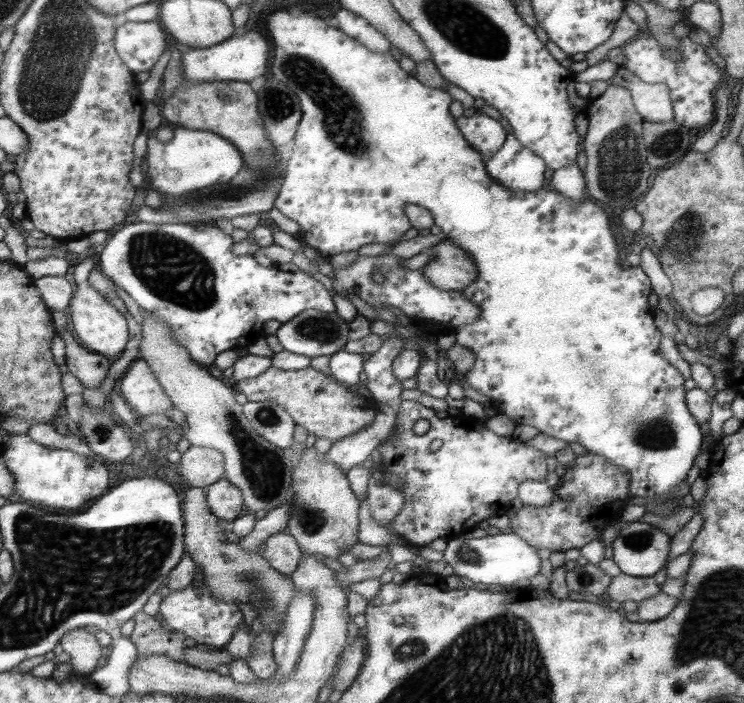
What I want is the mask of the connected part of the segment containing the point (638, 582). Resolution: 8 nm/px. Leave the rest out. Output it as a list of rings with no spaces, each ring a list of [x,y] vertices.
[[[623,572],[613,578],[607,589],[608,595],[618,603],[631,601],[640,604],[660,592],[661,586],[653,577],[634,577]]]

